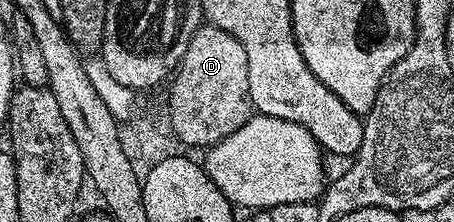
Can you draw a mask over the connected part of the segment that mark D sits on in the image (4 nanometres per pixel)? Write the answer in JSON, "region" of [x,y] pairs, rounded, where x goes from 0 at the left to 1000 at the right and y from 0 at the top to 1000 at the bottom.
{"region":[[[449,99],[438,113],[374,378],[377,441],[368,459],[368,505],[377,518],[374,590],[396,653],[414,649],[421,667],[454,676],[518,586],[529,586],[557,518],[548,423],[548,261],[540,261],[540,207],[531,207],[513,153],[496,153],[496,135],[467,108]]]}

